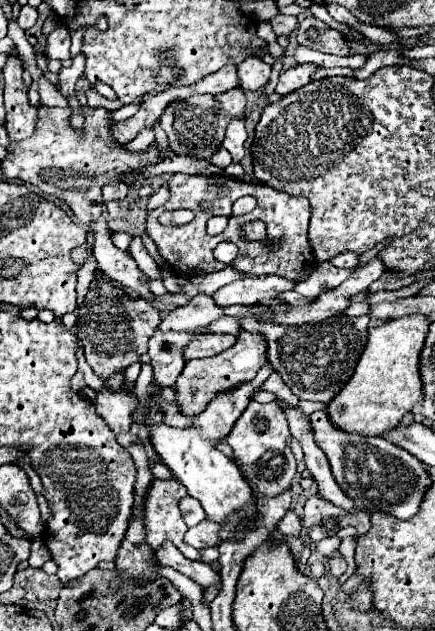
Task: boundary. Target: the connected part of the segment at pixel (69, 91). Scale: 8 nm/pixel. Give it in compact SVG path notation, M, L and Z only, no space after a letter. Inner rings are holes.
M78 53L74 57L74 63L68 69L60 69L60 73L58 73L58 91L64 97L72 99L72 95L76 95L76 81L82 77L82 73L84 73L84 53Z

